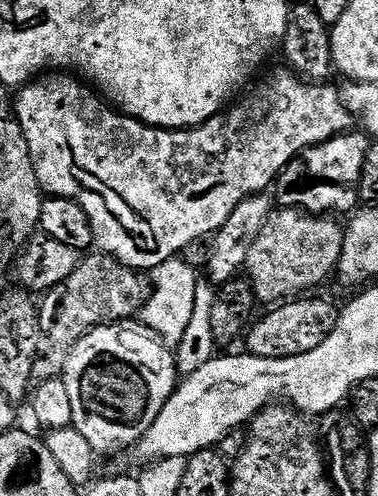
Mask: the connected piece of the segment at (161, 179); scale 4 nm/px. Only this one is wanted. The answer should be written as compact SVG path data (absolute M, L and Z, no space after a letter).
M282 66L279 72L274 72L271 76L264 76L257 81L257 84L259 83L258 88L251 87L241 97L243 100L240 101L241 99L239 99L233 105L233 107L235 106L234 109L231 107L229 110L223 110L211 120L205 120L204 123L196 125L195 128L176 128L171 130L168 128L154 128L151 124L144 124L141 120L135 120L134 117L126 115L125 112L117 107L111 106L93 87L87 86L81 79L75 78L70 74L50 74L45 78L35 79L33 82L25 85L19 91L22 93L17 93L16 96L17 118L20 126L23 127L23 134L27 136L28 146L31 147L32 162L35 163L36 168L36 178L40 182L43 193L49 194L51 197L61 197L64 200L74 200L75 203L80 205L84 210L84 214L87 215L88 222L91 223L91 229L94 231L93 243L101 251L105 252L107 256L116 257L121 264L129 268L152 270L166 260L175 259L185 250L185 247L190 242L213 237L224 226L228 218L231 217L232 212L236 210L236 206L250 196L265 193L277 181L279 174L305 148L323 144L324 141L331 140L332 137L338 136L341 132L349 132L355 127L355 117L351 116L349 110L344 106L342 93L337 87L329 88L329 83L311 82L303 79L286 66Z

